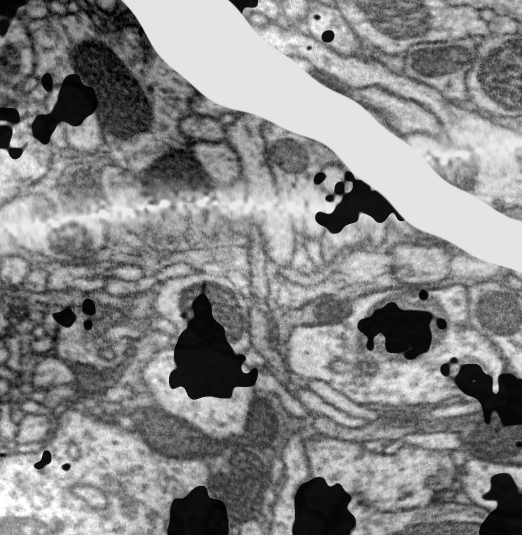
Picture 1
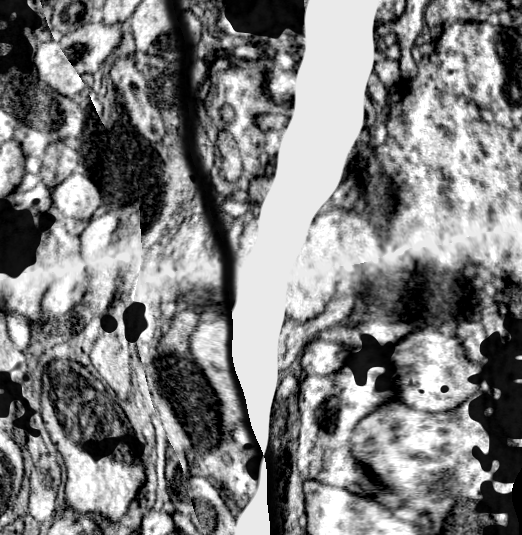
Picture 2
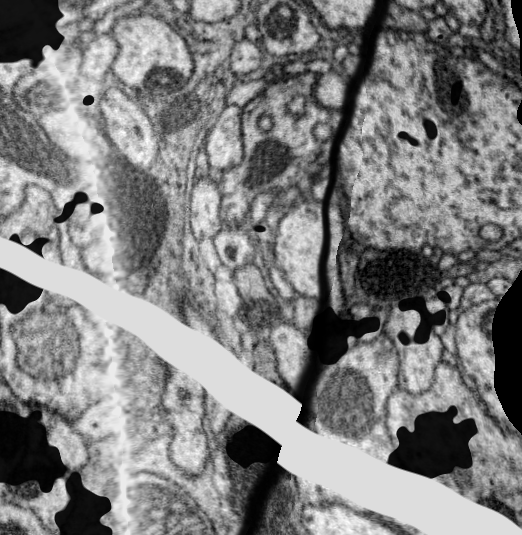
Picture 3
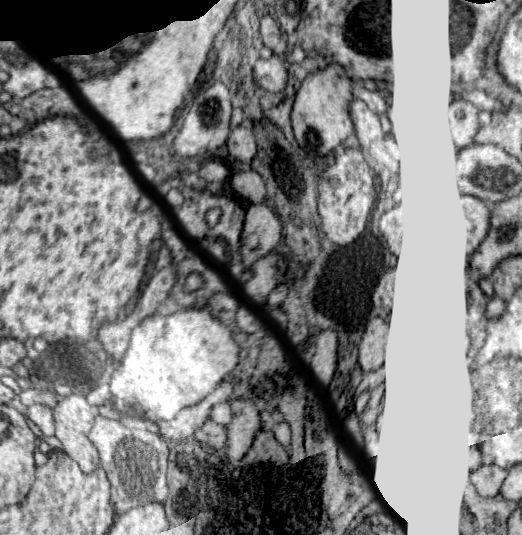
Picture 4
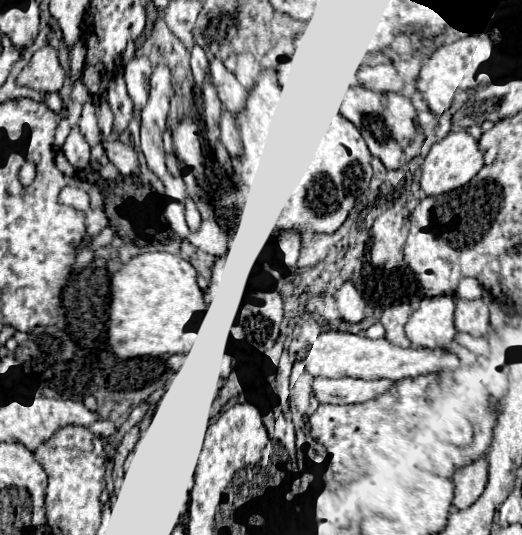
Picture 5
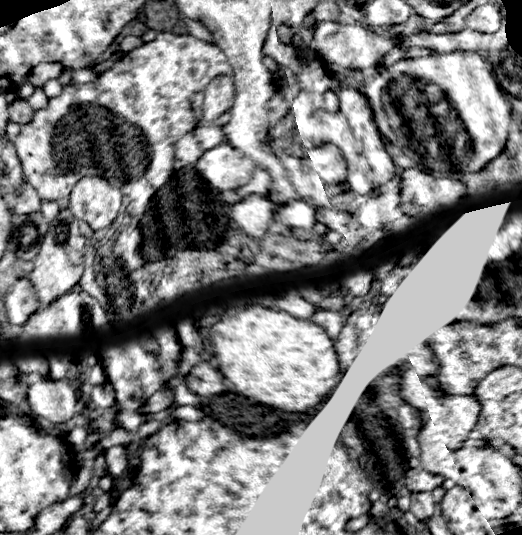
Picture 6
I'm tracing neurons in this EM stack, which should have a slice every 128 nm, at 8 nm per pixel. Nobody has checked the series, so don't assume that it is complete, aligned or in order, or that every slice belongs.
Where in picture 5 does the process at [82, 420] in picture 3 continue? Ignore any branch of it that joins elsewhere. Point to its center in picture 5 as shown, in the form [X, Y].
[330, 391]

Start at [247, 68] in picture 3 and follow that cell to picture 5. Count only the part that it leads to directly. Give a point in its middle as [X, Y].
[229, 90]

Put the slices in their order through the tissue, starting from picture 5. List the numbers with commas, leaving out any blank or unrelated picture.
5, 1, 6, 2, 3, 4

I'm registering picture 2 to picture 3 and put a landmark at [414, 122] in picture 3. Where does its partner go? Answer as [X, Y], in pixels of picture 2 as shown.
[473, 116]

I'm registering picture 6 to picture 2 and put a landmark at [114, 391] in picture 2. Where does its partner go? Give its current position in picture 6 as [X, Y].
[439, 179]

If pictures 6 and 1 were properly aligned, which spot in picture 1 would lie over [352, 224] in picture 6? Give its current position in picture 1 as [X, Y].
[319, 265]

